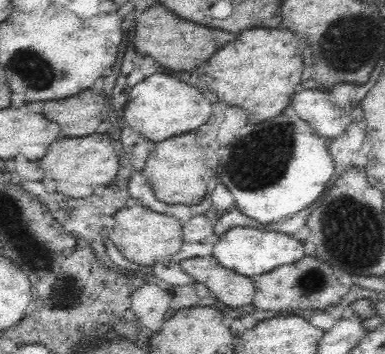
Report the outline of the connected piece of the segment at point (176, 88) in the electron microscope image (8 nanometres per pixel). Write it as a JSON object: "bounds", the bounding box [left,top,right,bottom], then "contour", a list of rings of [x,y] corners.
{"bounds":[123,74,212,143],"contour":[[[154,74],[136,84],[130,96],[132,98],[123,111],[124,121],[144,138],[154,140],[154,143],[196,130],[208,122],[212,112],[208,100],[196,88],[164,74]]]}

